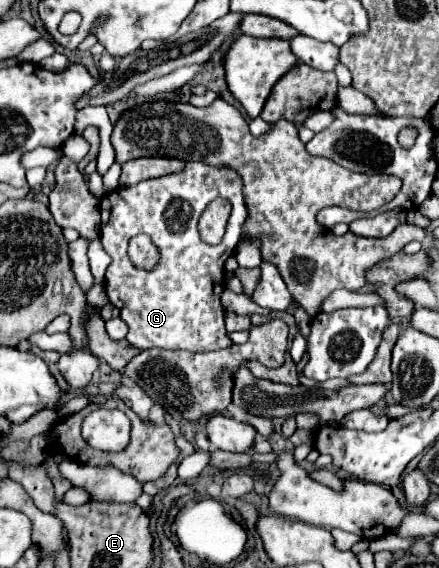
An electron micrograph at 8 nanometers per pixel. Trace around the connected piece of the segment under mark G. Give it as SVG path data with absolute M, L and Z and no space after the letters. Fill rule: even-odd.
M186 163L180 173L146 179L134 187L114 189L100 201L100 215L102 215L100 239L102 239L104 249L112 257L112 263L106 271L106 293L108 293L110 303L120 309L120 317L126 321L130 329L126 335L126 341L132 347L136 349L152 349L152 347L186 349L186 351L200 353L200 351L218 351L218 349L226 349L234 345L224 329L224 309L220 305L220 295L224 291L224 263L234 253L234 247L240 241L242 223L246 221L248 211L244 205L240 177L232 169L216 169L204 163ZM216 197L228 199L232 205L232 213L230 213L222 243L208 245L200 239L198 219L208 207L208 203L214 201ZM138 233L148 233L154 245L162 253L160 265L150 273L144 273L144 269L138 269L136 265L132 265L126 253L128 239Z

